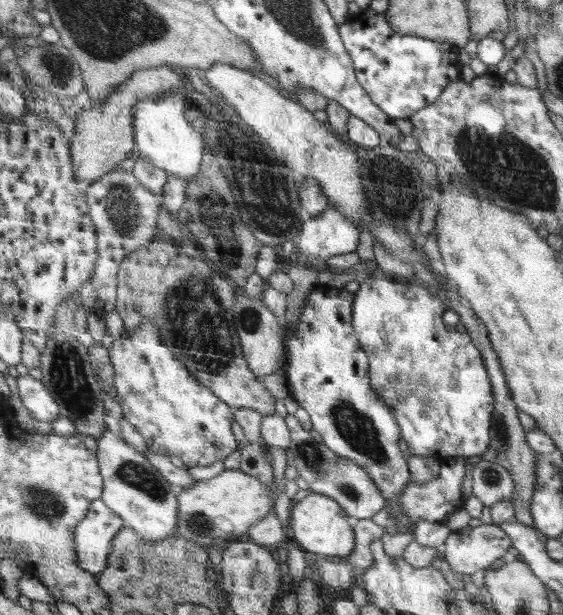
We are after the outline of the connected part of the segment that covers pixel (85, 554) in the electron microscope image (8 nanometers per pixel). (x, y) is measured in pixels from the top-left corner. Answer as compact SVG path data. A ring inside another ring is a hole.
M96 499L92 514L80 521L80 534L76 534L76 546L80 546L80 566L99 578L107 567L111 542L126 522L103 501Z

